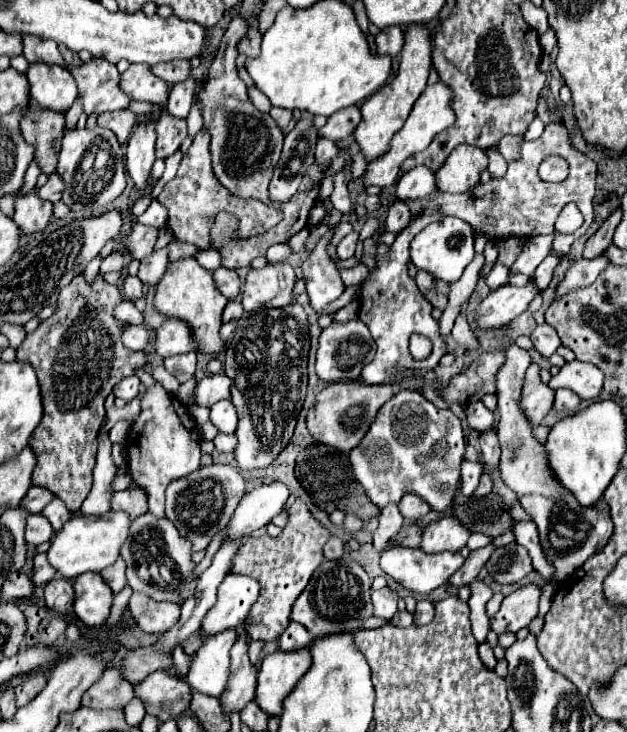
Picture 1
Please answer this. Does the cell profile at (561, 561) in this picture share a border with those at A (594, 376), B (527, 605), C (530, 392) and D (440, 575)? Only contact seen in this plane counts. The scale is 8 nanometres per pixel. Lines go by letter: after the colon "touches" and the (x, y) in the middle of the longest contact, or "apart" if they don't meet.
A: apart
B: apart
C: touches (520, 397)
D: apart

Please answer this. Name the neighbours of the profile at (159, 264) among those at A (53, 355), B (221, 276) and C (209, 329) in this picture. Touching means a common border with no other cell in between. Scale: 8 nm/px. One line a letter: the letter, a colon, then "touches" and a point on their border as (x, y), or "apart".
A: apart
B: apart
C: touches (162, 275)

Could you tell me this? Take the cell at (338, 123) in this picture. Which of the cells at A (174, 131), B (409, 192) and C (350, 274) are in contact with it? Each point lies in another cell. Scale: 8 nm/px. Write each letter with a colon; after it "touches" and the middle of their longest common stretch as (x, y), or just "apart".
A: apart
B: apart
C: apart

